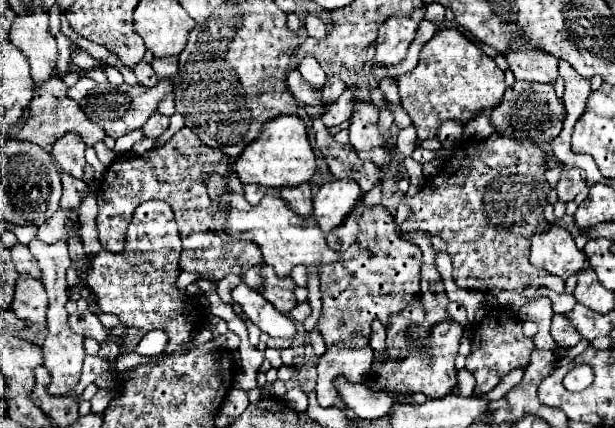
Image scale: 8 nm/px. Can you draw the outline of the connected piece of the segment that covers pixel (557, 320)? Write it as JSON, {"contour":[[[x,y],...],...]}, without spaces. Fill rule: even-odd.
{"contour":[[[554,315],[552,317],[552,327],[550,327],[550,333],[552,333],[552,339],[560,345],[560,347],[574,347],[582,337],[576,335],[576,329],[572,327],[572,323],[568,323],[568,319],[564,315]]]}

